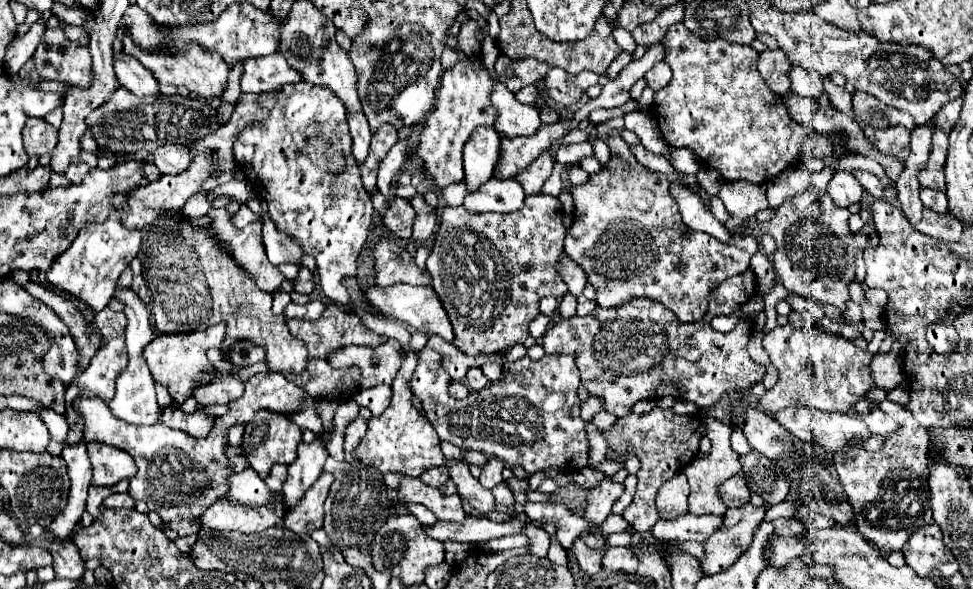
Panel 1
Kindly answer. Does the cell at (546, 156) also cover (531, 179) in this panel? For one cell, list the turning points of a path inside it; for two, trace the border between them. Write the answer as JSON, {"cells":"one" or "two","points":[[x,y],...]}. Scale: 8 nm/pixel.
{"cells":"one","points":[[534,169]]}

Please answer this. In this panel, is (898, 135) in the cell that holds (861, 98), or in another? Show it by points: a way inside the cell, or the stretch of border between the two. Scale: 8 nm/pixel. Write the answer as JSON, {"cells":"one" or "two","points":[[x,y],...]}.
{"cells":"two","points":[[866,127],[885,129],[893,126],[905,125],[907,128],[913,130]]}

